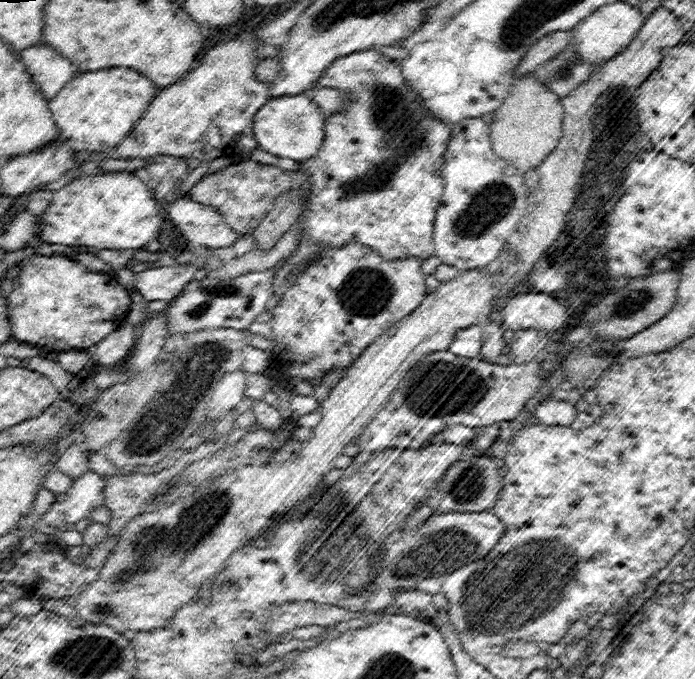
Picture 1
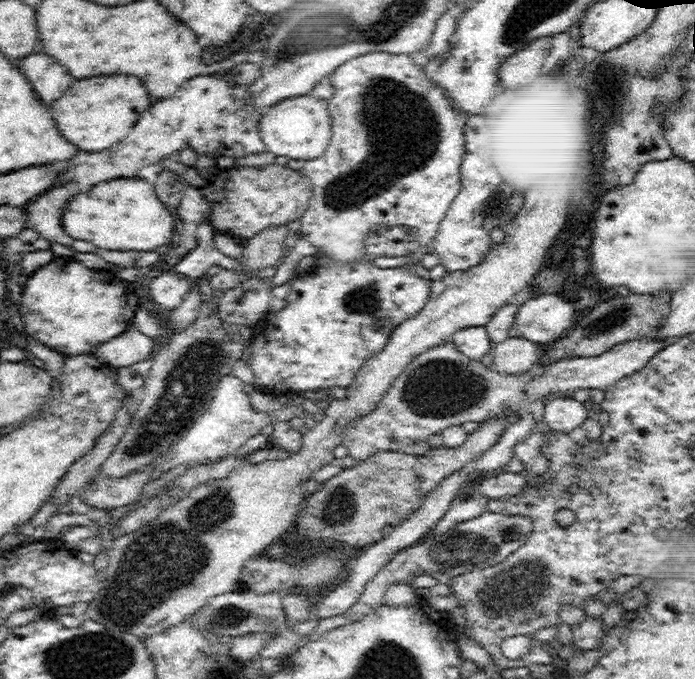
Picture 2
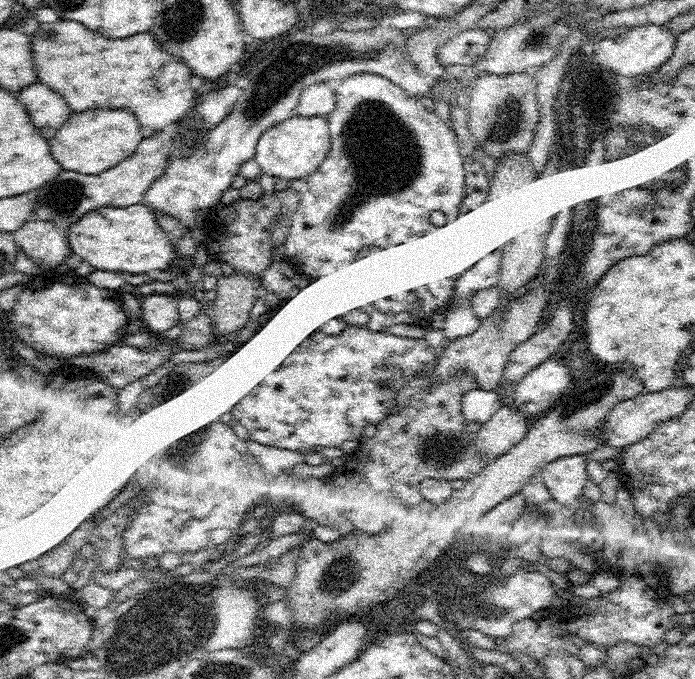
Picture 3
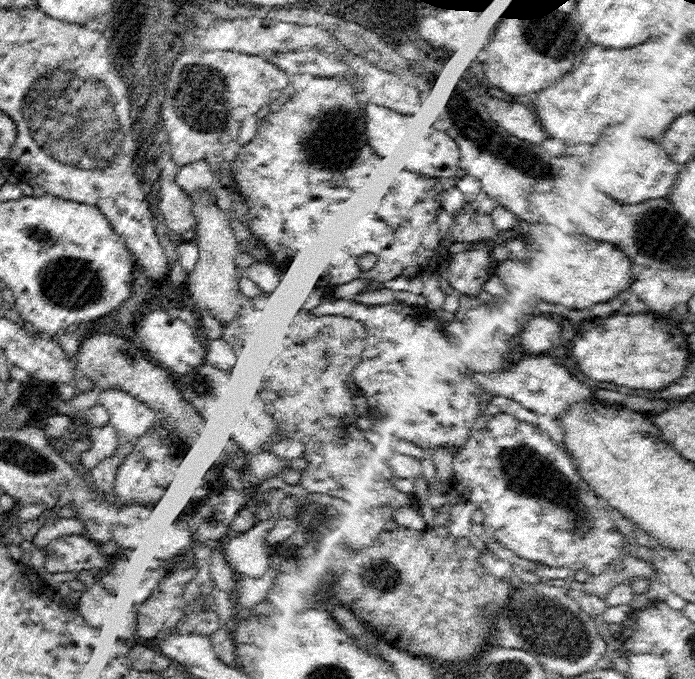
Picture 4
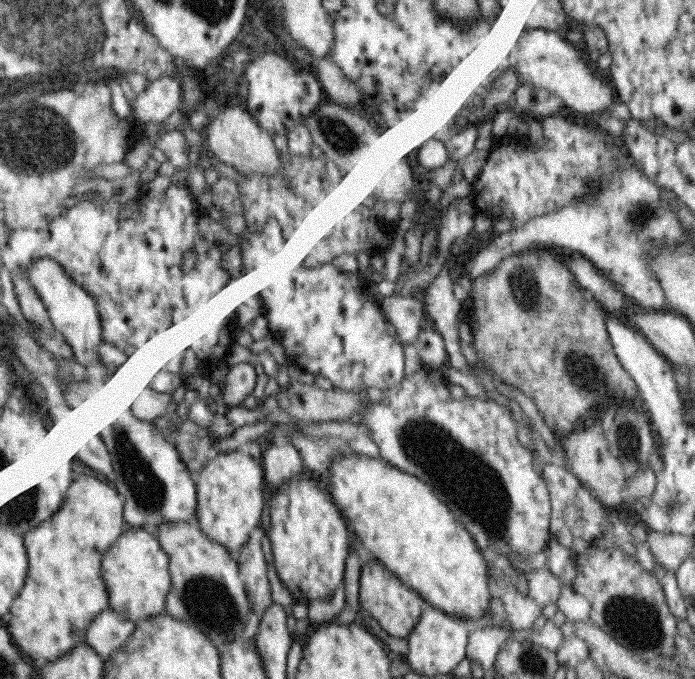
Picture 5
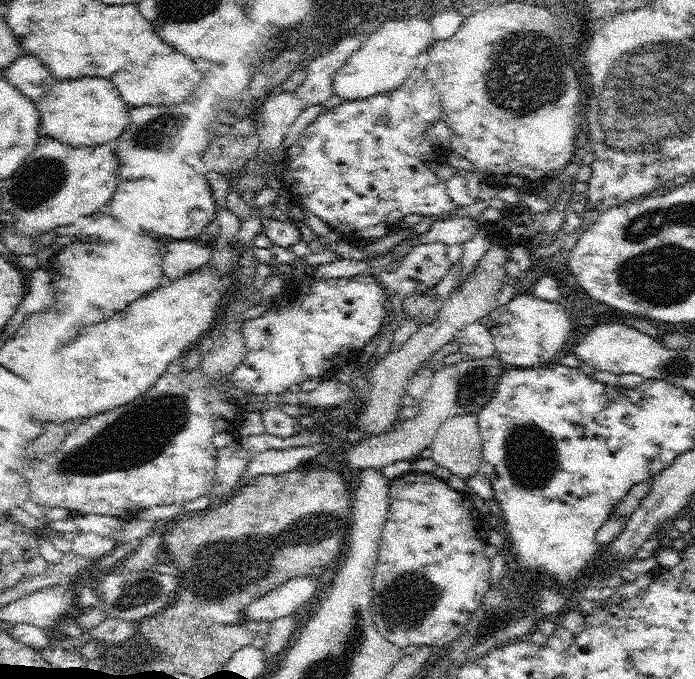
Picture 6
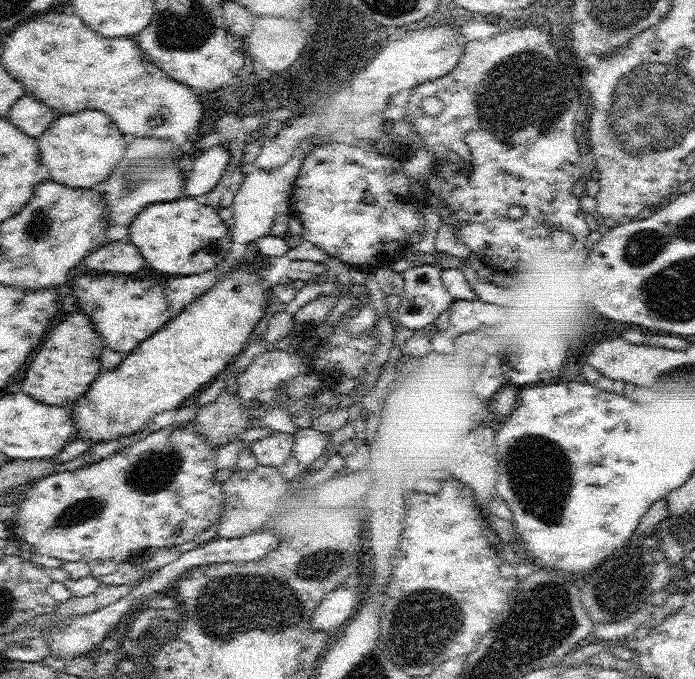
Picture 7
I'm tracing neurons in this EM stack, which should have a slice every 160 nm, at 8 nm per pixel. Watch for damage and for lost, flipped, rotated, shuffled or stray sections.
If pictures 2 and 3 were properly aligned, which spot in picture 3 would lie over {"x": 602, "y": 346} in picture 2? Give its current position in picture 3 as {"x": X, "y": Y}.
{"x": 597, "y": 407}

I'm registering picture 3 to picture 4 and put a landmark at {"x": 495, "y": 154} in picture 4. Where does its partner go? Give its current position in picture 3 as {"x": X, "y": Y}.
{"x": 229, "y": 147}

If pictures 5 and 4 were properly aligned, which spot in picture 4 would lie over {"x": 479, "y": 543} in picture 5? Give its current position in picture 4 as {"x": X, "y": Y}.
{"x": 629, "y": 520}

